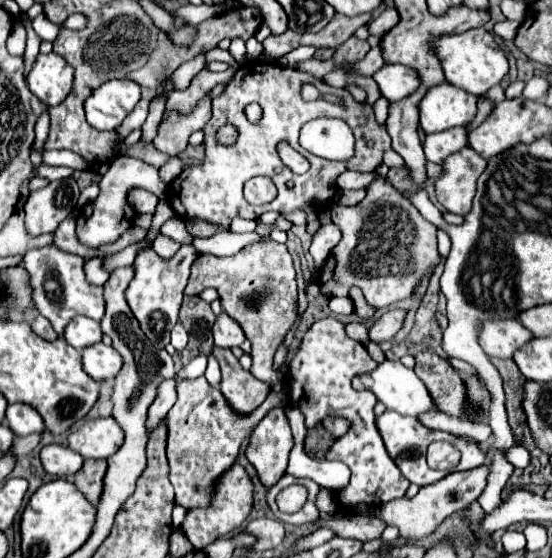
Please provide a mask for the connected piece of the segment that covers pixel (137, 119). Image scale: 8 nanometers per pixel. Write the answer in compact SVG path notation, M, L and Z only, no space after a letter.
M142 97L140 101L138 101L138 105L134 107L134 111L124 119L124 123L116 129L116 133L120 133L120 135L128 135L132 129L136 129L136 127L142 127L142 123L146 121L146 115L148 115L148 105L150 105L150 99L152 97Z

